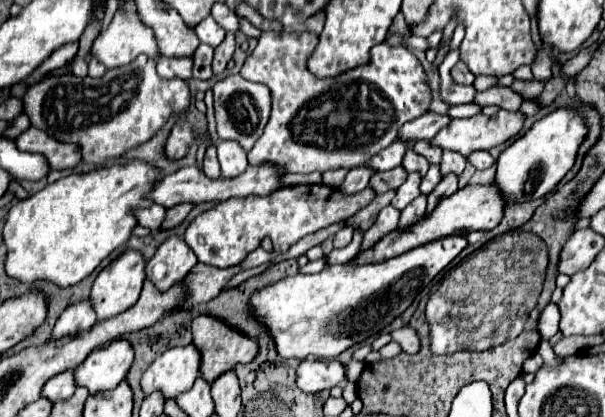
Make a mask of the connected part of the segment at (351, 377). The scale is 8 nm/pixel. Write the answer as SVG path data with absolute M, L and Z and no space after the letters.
M351 360L346 365L346 377L351 382L356 382L361 375L361 372L364 370L364 363L357 360Z

